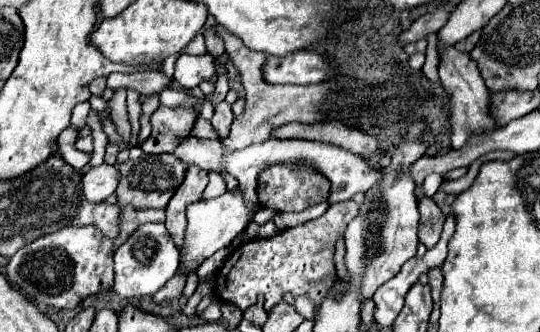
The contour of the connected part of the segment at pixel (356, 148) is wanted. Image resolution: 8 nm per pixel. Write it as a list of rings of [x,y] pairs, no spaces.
[[[337,120],[327,124],[283,124],[271,132],[271,138],[297,138],[297,140],[323,140],[335,146],[341,146],[357,156],[371,158],[377,154],[377,138],[365,130],[345,126]]]

